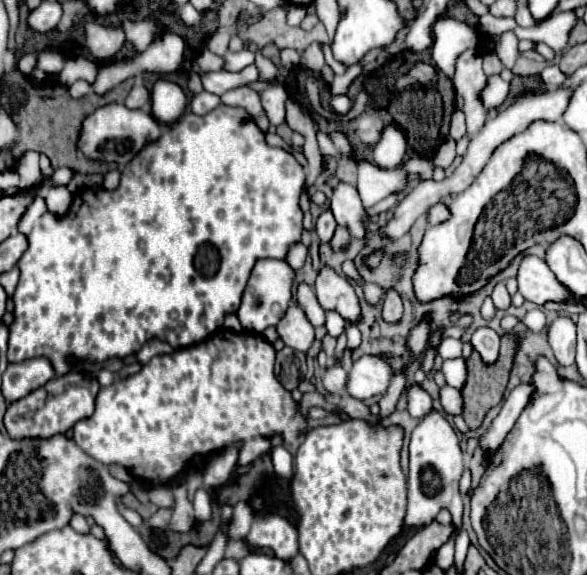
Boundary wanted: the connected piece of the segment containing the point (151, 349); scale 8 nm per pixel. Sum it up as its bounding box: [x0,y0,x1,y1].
[136,340,172,364]

